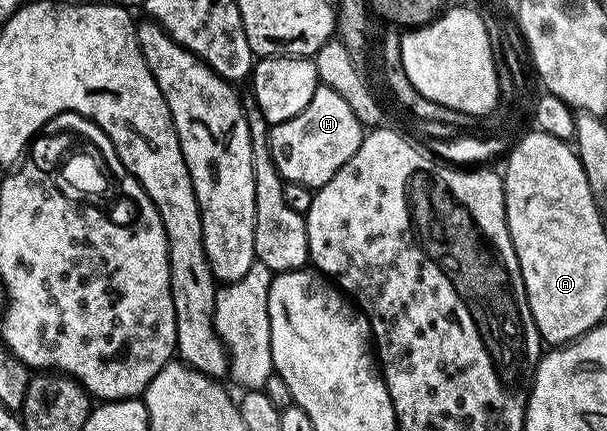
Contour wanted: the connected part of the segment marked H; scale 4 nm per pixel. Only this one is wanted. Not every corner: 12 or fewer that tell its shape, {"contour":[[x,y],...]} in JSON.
{"contour":[[321,85],[297,117],[270,128],[280,177],[318,189],[365,128]]}

